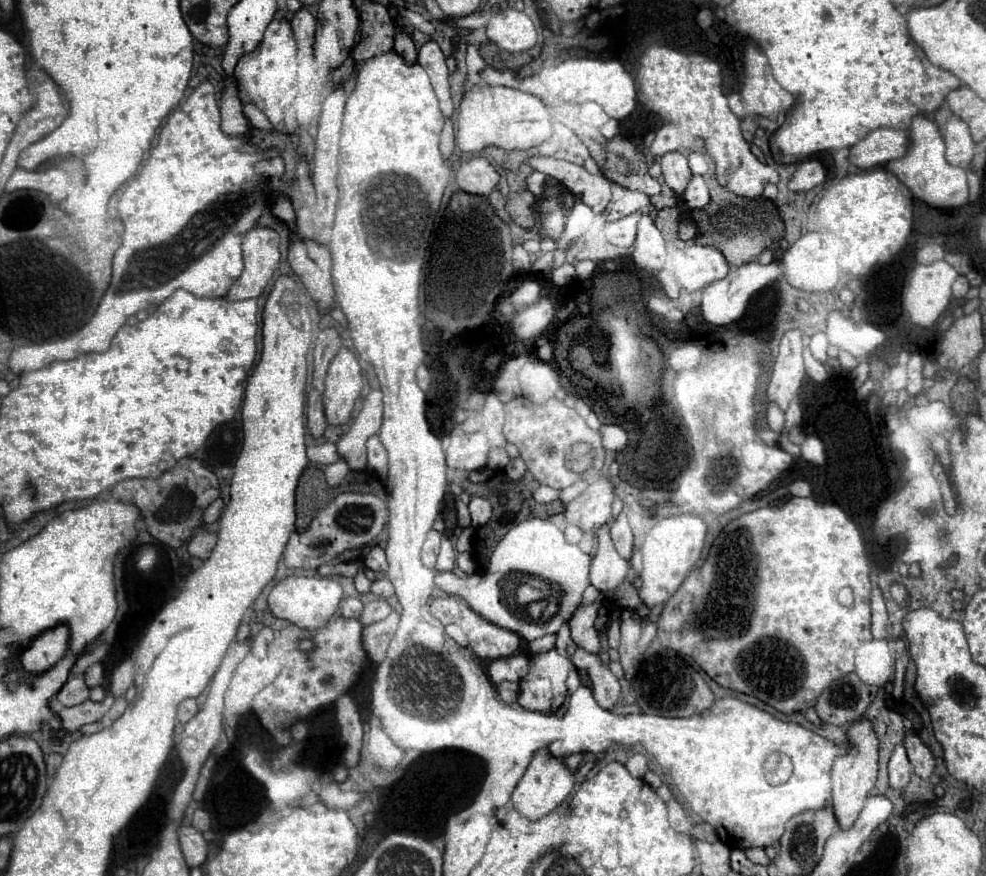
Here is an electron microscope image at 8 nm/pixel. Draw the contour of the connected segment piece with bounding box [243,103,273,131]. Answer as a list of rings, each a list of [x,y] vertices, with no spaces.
[[[247,103],[247,105],[243,107],[243,111],[245,111],[247,119],[251,121],[251,125],[253,125],[255,129],[261,129],[261,131],[273,131],[273,127],[271,127],[269,119],[265,117],[265,113],[263,113],[263,111],[259,111],[255,105]]]

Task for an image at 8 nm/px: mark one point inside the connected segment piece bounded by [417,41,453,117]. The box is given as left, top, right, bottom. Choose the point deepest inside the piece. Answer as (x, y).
(431, 58)

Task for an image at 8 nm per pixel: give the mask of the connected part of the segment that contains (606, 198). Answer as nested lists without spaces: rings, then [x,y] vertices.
[[[531,157],[529,165],[569,189],[587,207],[591,207],[593,213],[603,213],[611,201],[611,183],[603,175],[593,175],[581,165],[553,157]]]

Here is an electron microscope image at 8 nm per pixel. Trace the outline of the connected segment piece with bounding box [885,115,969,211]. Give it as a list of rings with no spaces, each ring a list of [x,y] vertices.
[[[923,115],[915,117],[909,131],[909,139],[911,139],[911,147],[907,155],[901,159],[889,161],[885,169],[891,171],[913,193],[915,199],[927,203],[929,207],[935,207],[941,211],[955,211],[965,207],[969,199],[967,171],[963,167],[955,167],[945,161],[945,145],[937,129],[937,123]]]

